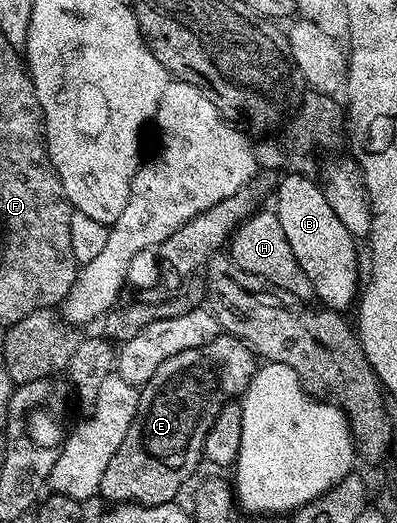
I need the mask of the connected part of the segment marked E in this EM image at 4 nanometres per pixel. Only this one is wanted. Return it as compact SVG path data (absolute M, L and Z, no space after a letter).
M224 332L218 333L204 346L179 352L171 356L171 360L163 360L155 376L140 387L137 414L131 428L127 428L127 436L123 436L123 444L115 448L115 456L111 456L111 464L107 464L107 472L103 472L100 497L105 497L109 504L135 502L138 506L158 506L174 501L181 485L192 476L197 465L202 465L207 432L211 424L215 424L215 416L219 416L226 402L244 395L258 369L259 359L251 347Z

